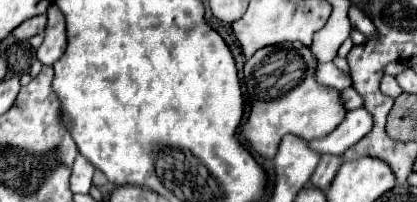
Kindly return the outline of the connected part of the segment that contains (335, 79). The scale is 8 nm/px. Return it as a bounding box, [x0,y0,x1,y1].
[315,63,353,91]

